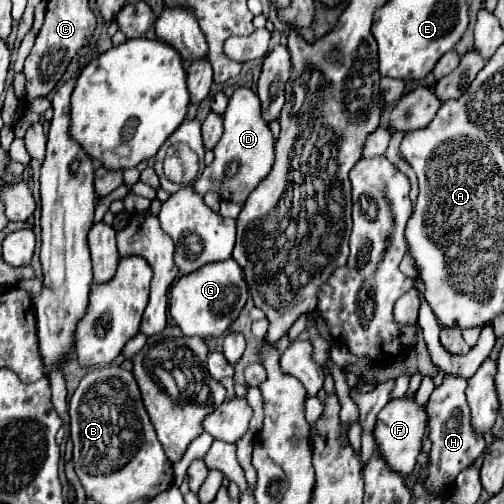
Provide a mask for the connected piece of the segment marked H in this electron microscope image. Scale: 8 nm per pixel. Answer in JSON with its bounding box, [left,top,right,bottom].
[425,373,485,495]

